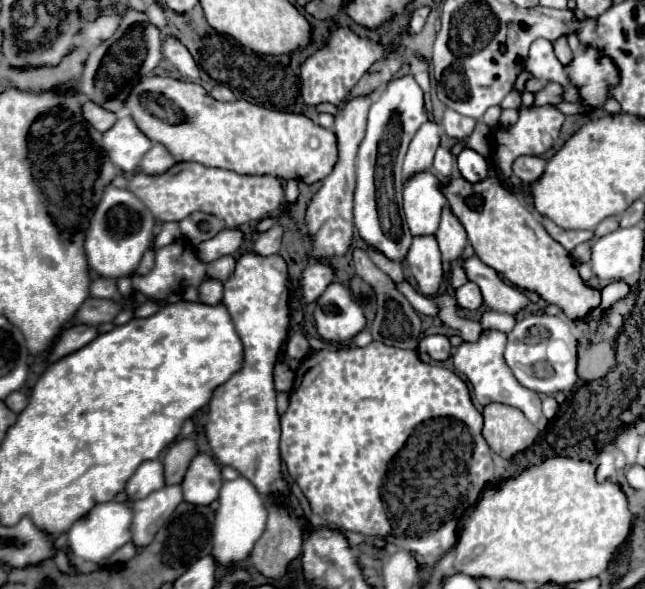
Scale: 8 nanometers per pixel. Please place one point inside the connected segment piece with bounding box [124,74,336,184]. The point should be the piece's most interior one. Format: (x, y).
(249, 139)

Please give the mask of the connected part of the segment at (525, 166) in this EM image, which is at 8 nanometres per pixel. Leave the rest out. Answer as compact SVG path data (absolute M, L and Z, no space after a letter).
M520 156L514 160L512 170L522 182L534 182L540 178L540 172L544 172L544 160L536 156Z

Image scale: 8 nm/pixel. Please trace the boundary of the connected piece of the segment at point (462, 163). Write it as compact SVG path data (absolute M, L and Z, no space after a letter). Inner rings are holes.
M464 148L456 156L456 162L458 162L458 170L460 170L462 178L472 182L472 184L476 184L476 182L480 182L480 180L484 180L488 176L486 160L472 148Z

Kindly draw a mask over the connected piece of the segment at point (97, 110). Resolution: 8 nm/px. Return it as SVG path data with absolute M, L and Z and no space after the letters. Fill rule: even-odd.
M86 100L84 102L84 118L98 130L98 132L106 132L108 128L112 128L112 124L118 120L118 116L106 108L100 108L98 104Z

